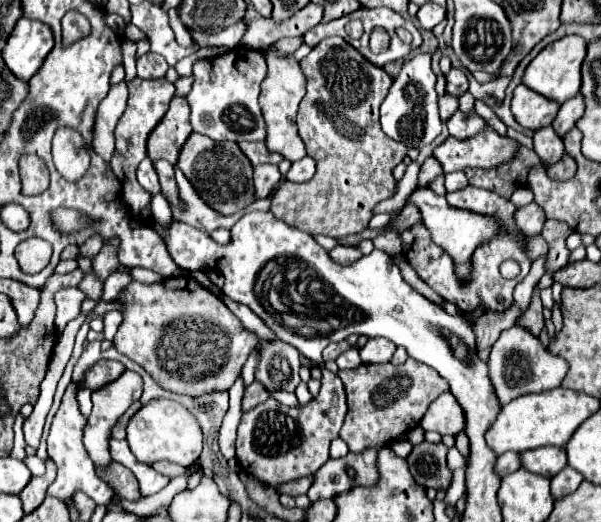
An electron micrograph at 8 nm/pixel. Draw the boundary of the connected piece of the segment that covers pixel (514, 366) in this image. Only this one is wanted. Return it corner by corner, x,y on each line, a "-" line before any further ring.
513,326
501,334
501,338
493,344
487,362
489,362
489,376
493,380
493,386
501,404
507,404
513,398
523,396
523,394
543,392
543,390
561,386
569,368
561,356
547,352
541,340
529,334
521,326

